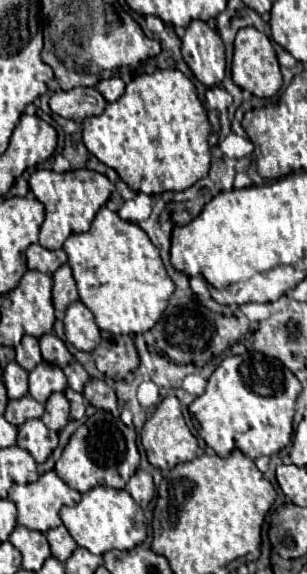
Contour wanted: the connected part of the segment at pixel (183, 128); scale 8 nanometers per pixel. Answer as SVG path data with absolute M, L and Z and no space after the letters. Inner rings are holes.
M177 69L135 75L115 103L109 103L101 115L83 121L83 143L87 135L89 153L113 167L133 191L147 195L183 191L205 177L211 163L209 143L205 143L209 133L211 123L195 85Z

